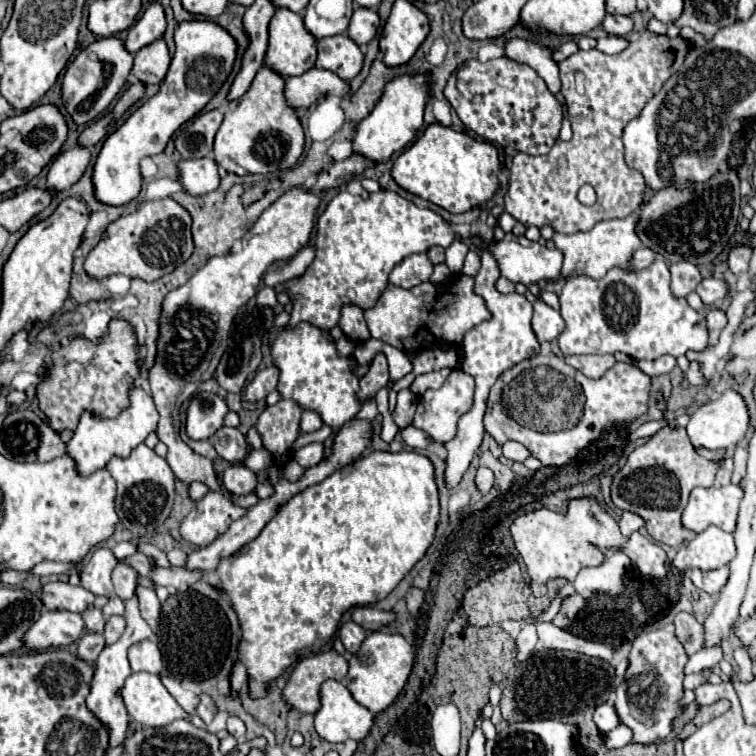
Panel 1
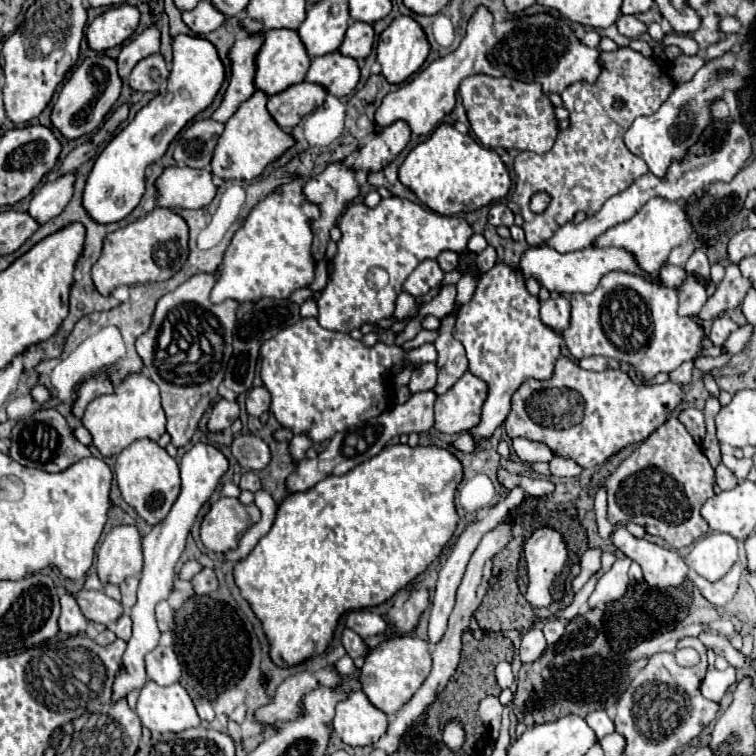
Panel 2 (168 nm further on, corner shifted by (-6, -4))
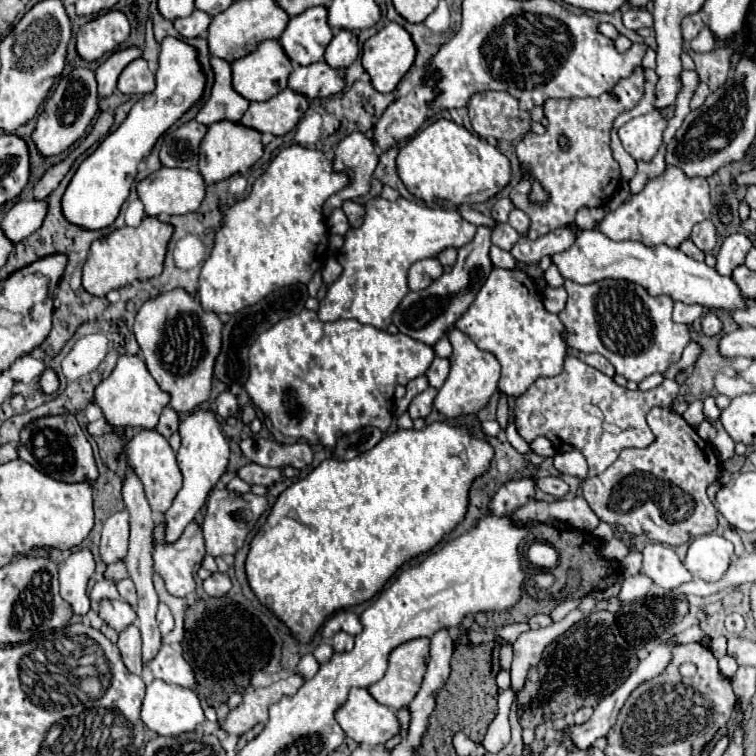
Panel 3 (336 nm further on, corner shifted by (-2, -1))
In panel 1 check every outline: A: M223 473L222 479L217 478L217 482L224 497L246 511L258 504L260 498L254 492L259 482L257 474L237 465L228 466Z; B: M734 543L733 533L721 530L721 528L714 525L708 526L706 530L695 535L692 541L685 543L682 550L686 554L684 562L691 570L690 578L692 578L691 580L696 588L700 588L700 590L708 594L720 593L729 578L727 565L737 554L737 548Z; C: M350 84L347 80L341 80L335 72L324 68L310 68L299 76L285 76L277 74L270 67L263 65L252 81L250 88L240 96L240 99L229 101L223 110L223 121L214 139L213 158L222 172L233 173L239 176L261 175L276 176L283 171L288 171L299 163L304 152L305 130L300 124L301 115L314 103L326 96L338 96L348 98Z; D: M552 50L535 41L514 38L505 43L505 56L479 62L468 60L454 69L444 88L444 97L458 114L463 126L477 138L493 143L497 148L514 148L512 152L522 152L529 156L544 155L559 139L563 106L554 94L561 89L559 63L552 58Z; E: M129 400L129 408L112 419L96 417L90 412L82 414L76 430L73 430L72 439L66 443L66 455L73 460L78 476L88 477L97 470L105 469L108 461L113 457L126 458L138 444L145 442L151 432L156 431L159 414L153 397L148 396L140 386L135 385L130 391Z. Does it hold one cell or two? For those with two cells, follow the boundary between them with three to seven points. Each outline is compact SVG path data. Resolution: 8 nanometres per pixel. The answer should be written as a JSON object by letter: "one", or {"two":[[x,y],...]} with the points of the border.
{"A":{"two":[[221,479],[222,484],[235,494],[253,491]]},"B":{"two":[[726,566],[709,570],[698,567],[690,569]]},"C":{"two":[[286,79],[283,87],[285,99],[301,114]]},"D":{"two":[[505,56],[527,63],[553,95]]},"E":"one"}

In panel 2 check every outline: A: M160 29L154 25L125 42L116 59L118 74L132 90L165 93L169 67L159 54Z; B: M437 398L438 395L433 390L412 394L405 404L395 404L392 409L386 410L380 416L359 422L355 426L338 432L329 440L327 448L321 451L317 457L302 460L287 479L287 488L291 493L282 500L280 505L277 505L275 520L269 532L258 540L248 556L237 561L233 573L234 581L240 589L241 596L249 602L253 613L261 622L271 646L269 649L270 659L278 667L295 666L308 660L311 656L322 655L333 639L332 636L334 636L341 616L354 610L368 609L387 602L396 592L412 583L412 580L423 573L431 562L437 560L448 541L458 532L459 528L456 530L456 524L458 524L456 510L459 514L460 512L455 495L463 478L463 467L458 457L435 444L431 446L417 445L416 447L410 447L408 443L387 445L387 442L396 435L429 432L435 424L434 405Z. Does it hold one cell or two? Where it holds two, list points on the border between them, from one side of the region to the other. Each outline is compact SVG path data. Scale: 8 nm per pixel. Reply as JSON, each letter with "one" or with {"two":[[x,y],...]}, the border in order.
{"A":{"two":[[158,54],[152,53],[144,57],[129,72],[126,81]]},"B":{"two":[[387,445],[344,473],[326,475],[314,485],[291,493]]}}

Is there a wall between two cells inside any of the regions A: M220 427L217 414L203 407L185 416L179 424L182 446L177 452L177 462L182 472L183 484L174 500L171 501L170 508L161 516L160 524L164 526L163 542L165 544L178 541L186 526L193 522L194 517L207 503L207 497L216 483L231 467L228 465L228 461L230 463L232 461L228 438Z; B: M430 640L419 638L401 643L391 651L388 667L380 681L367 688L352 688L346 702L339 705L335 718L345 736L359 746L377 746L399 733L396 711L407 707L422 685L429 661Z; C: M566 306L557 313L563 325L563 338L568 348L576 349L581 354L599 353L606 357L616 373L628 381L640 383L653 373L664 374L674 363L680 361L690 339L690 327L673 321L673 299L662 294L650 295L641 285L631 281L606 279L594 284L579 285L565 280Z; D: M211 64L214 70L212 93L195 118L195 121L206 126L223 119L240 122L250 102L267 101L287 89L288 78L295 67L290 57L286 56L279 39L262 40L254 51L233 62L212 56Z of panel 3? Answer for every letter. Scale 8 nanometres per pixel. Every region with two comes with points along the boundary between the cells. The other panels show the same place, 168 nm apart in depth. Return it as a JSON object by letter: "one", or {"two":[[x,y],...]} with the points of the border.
{"A":"one","B":{"two":[[367,687],[367,690],[381,704],[395,712]]},"C":"one","D":{"two":[[231,62],[231,84],[251,101]]}}

